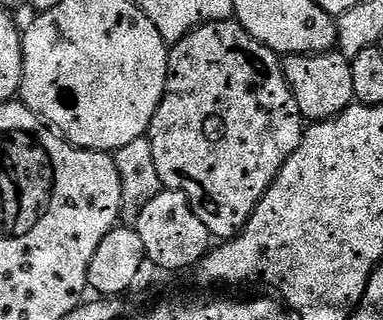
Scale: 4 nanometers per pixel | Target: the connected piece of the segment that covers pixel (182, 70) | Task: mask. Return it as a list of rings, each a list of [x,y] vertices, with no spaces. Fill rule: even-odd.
[[[236,20],[205,22],[203,26],[197,26],[188,36],[184,36],[179,42],[170,46],[166,91],[160,100],[160,108],[156,108],[156,116],[152,116],[148,139],[163,187],[176,192],[184,192],[184,196],[188,196],[188,204],[192,204],[192,212],[196,212],[196,216],[200,216],[200,220],[204,220],[204,228],[208,228],[208,232],[215,239],[234,238],[242,231],[244,224],[248,224],[256,204],[260,204],[264,192],[268,192],[268,188],[276,180],[280,168],[284,168],[288,156],[292,156],[292,152],[296,152],[296,148],[300,148],[303,129],[304,119],[296,104],[296,96],[286,82],[279,55],[256,41]]]

